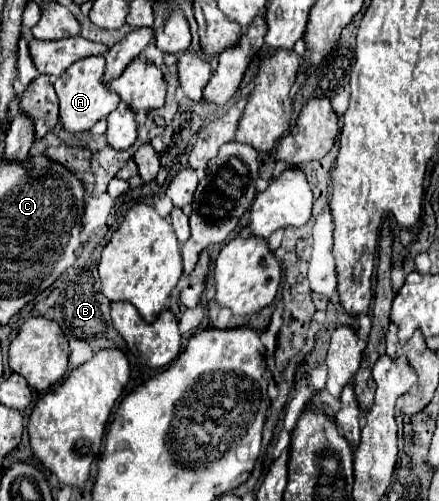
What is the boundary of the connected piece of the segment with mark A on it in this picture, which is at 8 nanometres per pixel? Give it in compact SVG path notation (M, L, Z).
M85 57L73 63L59 79L55 79L55 91L59 97L59 121L67 133L81 133L91 129L99 119L107 117L117 105L119 97L101 83L105 57Z

